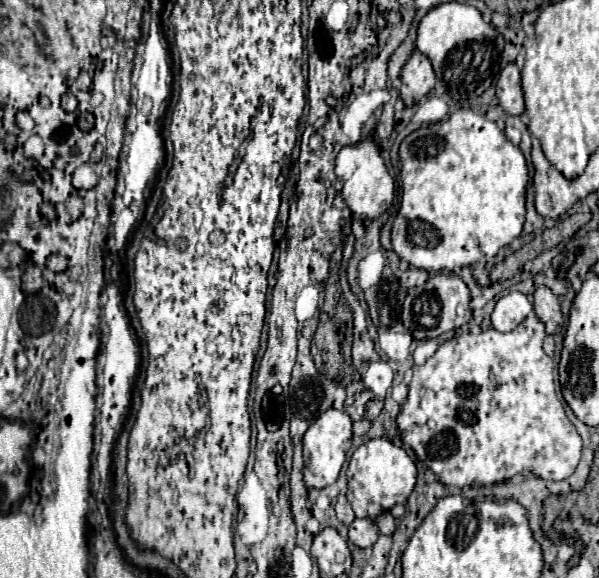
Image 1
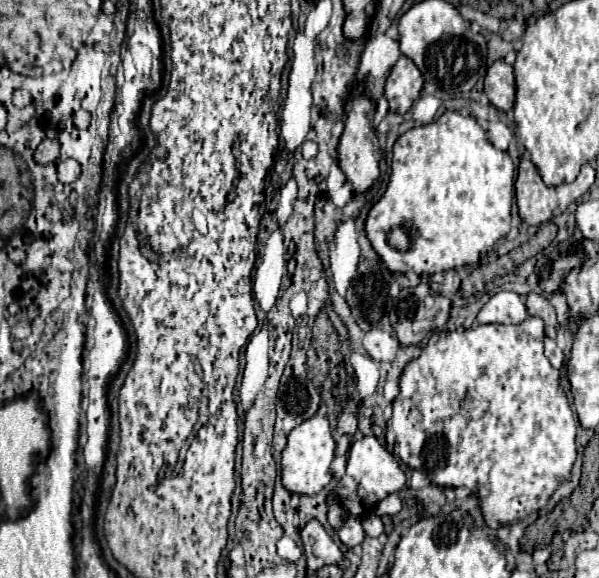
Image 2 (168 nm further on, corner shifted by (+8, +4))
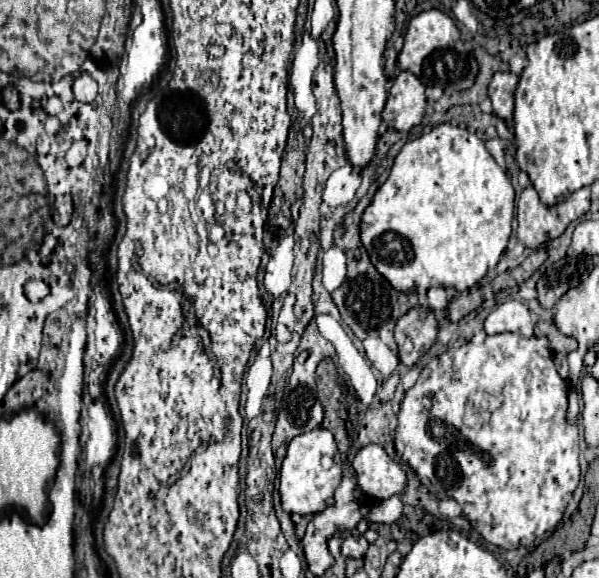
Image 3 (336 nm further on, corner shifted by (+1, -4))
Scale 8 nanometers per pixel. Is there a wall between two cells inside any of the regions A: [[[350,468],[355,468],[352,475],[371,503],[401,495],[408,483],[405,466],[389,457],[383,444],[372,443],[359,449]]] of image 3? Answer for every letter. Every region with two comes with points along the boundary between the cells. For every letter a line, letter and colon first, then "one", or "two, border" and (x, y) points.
A: one

